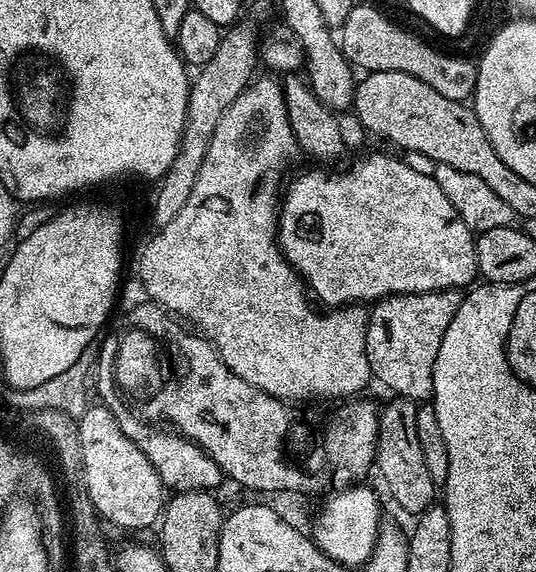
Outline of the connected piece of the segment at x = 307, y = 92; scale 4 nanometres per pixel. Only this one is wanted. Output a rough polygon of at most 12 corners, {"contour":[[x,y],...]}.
{"contour":[[306,79],[281,87],[295,143],[315,159],[335,160],[362,146],[354,111],[335,112]]}

